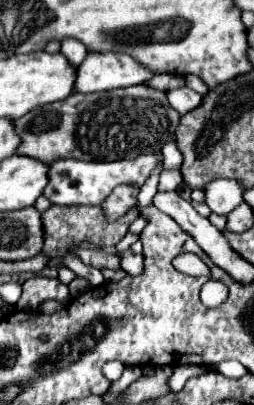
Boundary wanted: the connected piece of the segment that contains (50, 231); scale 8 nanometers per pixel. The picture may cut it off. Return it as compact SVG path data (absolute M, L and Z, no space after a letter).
M52 206L44 212L44 254L48 254L50 258L58 258L64 256L68 248L80 242L92 242L96 246L116 245L118 238L128 232L128 226L136 220L136 216L139 216L139 212L134 207L120 220L106 222L100 206Z

